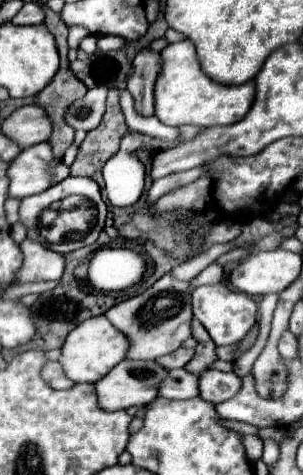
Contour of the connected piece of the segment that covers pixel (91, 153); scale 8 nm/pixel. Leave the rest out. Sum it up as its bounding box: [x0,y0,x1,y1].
[70,89,126,191]

